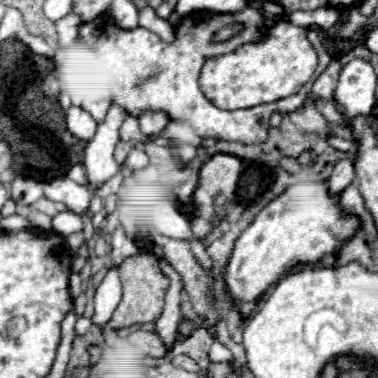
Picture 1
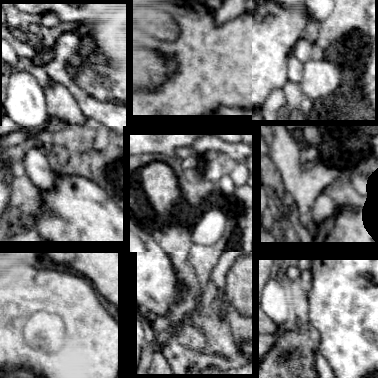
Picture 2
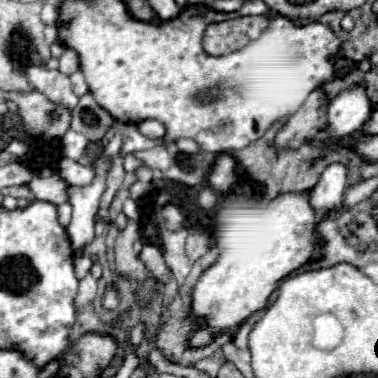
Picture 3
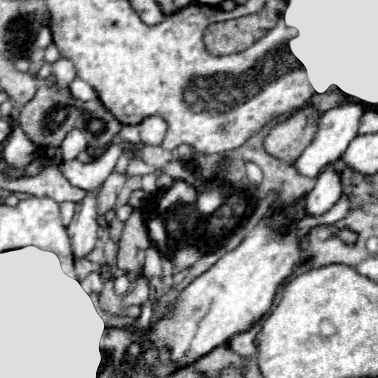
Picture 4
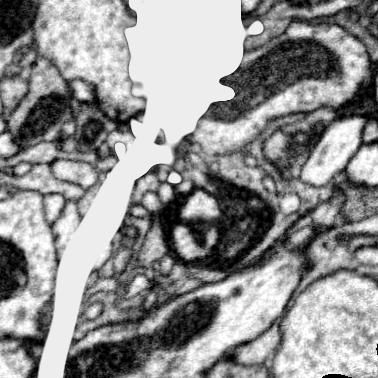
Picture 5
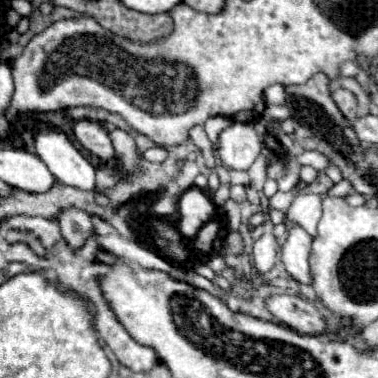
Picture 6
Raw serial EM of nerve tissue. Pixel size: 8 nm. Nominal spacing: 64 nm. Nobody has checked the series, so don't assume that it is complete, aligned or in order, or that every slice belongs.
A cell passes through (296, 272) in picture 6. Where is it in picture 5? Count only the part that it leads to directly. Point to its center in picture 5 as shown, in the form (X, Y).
(65, 230)

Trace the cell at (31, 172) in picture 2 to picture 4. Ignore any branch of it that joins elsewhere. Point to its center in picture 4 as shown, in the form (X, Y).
(328, 191)

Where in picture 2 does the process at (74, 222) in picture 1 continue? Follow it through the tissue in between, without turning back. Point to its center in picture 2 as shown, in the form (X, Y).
(323, 207)

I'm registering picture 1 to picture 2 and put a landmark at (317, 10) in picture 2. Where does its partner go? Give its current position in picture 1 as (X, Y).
(56, 16)

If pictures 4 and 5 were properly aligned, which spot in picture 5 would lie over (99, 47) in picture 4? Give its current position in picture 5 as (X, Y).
(84, 42)

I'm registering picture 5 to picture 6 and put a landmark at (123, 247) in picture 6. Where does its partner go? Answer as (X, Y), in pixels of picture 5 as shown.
(272, 253)

